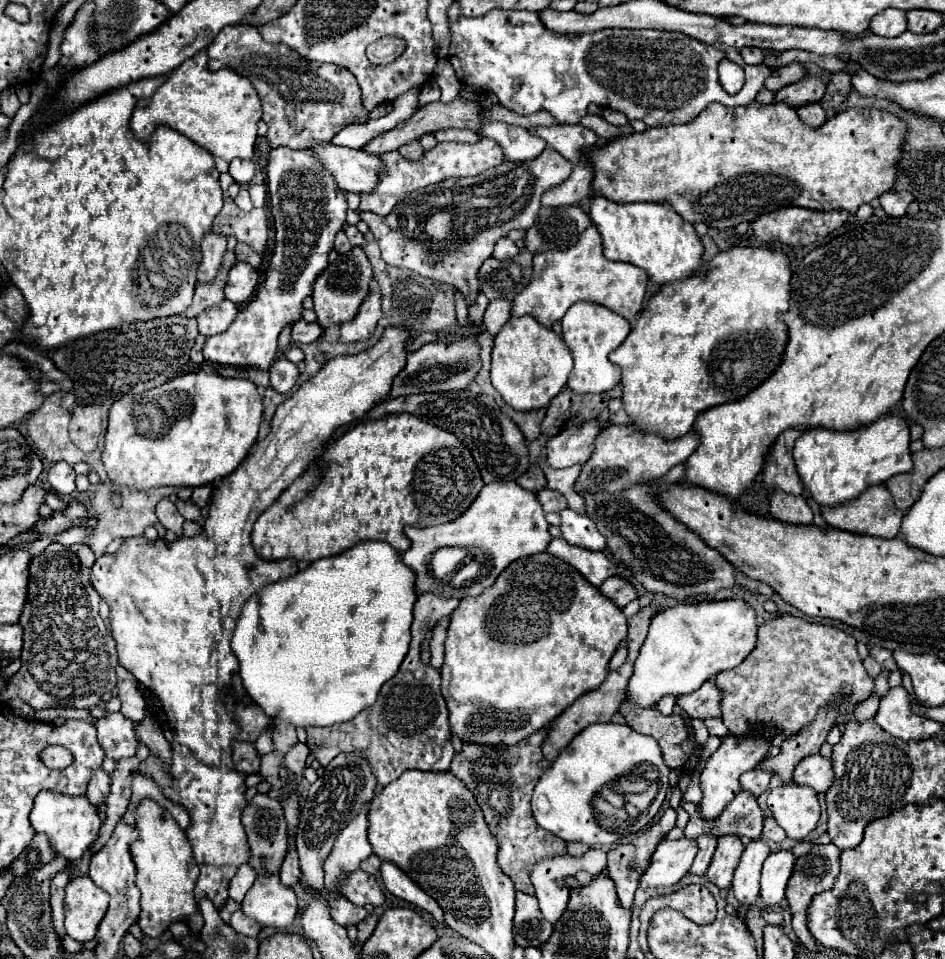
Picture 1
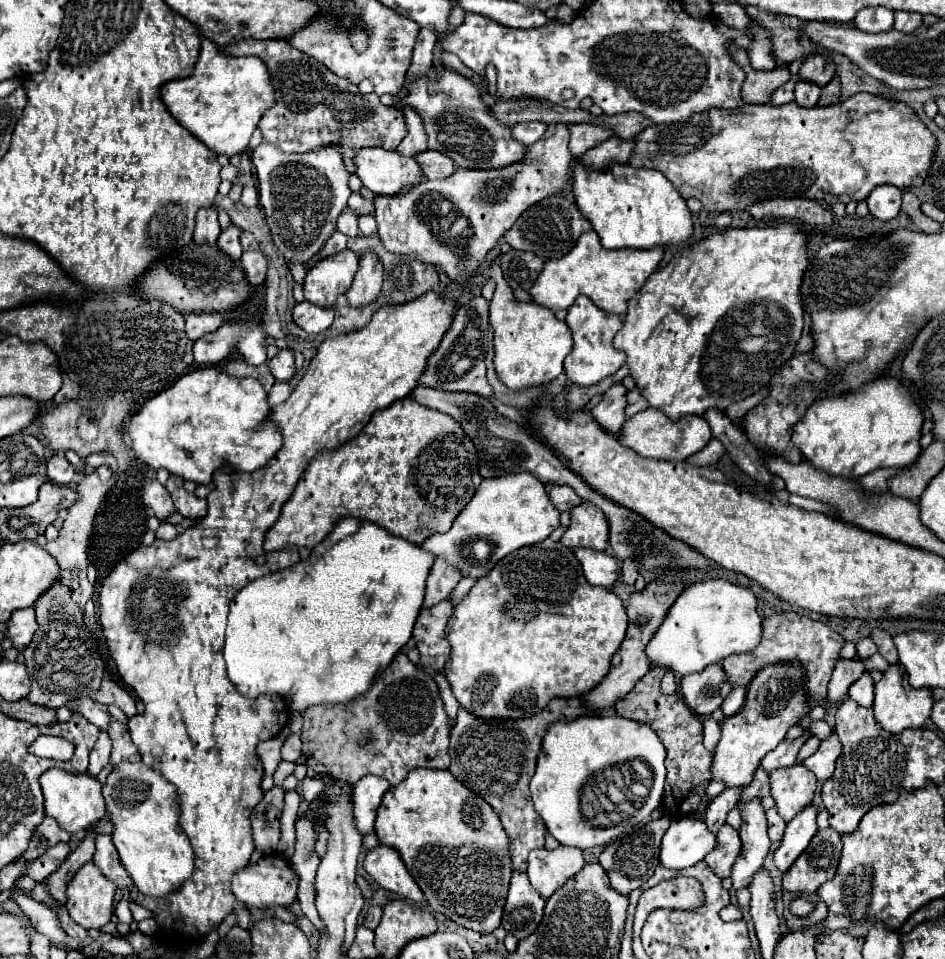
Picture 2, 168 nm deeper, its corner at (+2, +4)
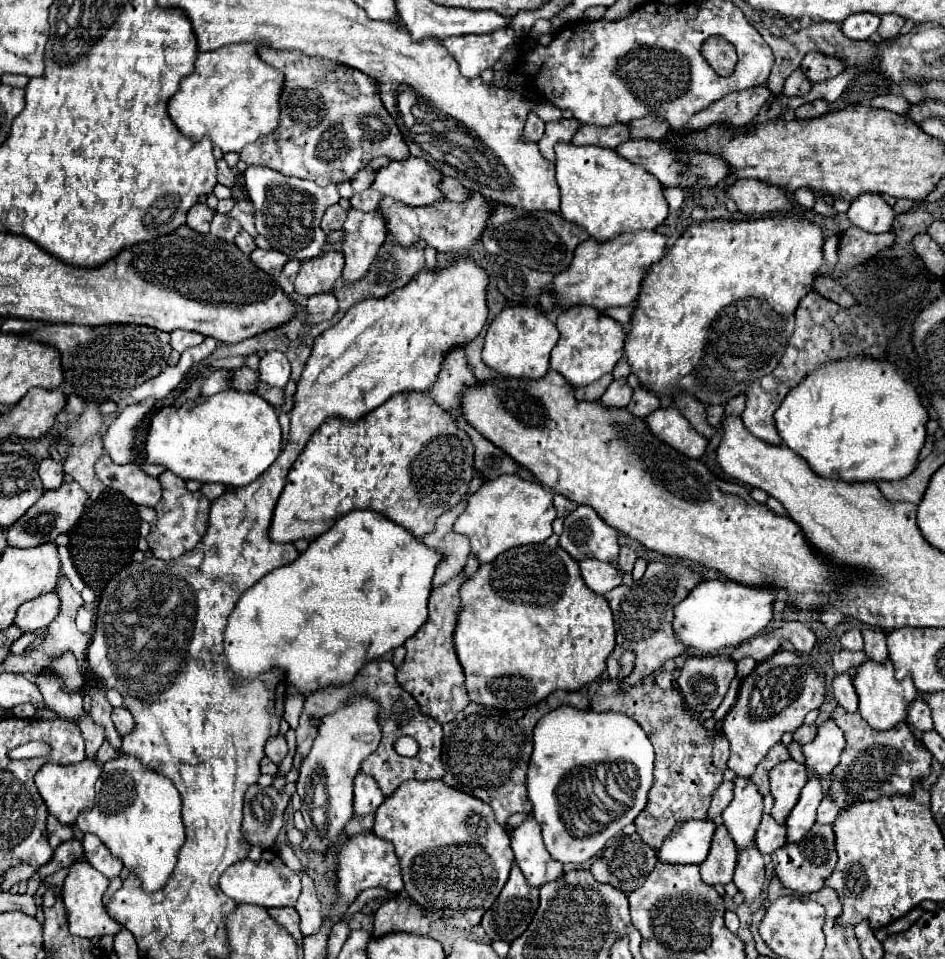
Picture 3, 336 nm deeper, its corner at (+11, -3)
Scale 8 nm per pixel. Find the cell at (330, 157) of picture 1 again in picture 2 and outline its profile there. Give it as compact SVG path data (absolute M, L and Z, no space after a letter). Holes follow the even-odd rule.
M362 148L354 158L356 176L376 196L398 194L404 188L422 184L424 172L414 158L404 158L398 152L384 148Z

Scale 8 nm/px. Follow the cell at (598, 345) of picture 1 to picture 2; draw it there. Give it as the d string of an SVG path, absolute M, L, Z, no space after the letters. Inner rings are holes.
M578 296L576 302L568 308L566 324L572 330L574 346L572 346L572 352L564 360L564 372L566 372L566 376L572 384L592 386L592 384L600 382L602 378L612 376L626 362L626 354L622 350L614 350L614 346L612 346L612 340L614 340L616 332L624 324L620 316L610 314L606 310L600 310L586 296Z

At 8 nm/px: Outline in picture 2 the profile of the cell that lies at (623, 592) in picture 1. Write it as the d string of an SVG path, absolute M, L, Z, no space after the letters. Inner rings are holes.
M632 560L622 562L622 582L624 584L634 584L634 580L638 578L638 568Z

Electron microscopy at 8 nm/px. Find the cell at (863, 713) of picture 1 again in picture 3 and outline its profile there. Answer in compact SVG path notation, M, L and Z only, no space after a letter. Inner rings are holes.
M845 673L845 675L837 675L833 679L833 695L837 699L837 703L847 709L849 713L855 713L857 707L859 707L859 697L857 697L857 691L853 687L853 681L851 677Z

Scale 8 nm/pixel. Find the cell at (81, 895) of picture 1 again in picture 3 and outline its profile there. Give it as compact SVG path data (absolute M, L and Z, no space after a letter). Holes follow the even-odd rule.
M81 861L71 867L69 875L65 877L63 885L63 901L67 909L67 921L69 921L69 933L77 937L101 937L101 935L115 935L121 931L121 925L115 923L103 909L101 897L109 887L109 879L105 875L97 873L95 867L91 867L87 861Z

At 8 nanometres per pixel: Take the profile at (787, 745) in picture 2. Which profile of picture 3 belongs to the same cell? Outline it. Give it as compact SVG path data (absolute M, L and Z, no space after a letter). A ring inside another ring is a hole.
M803 725L797 733L793 733L793 743L807 745L809 741L813 741L815 735L817 735L817 727L815 725Z

